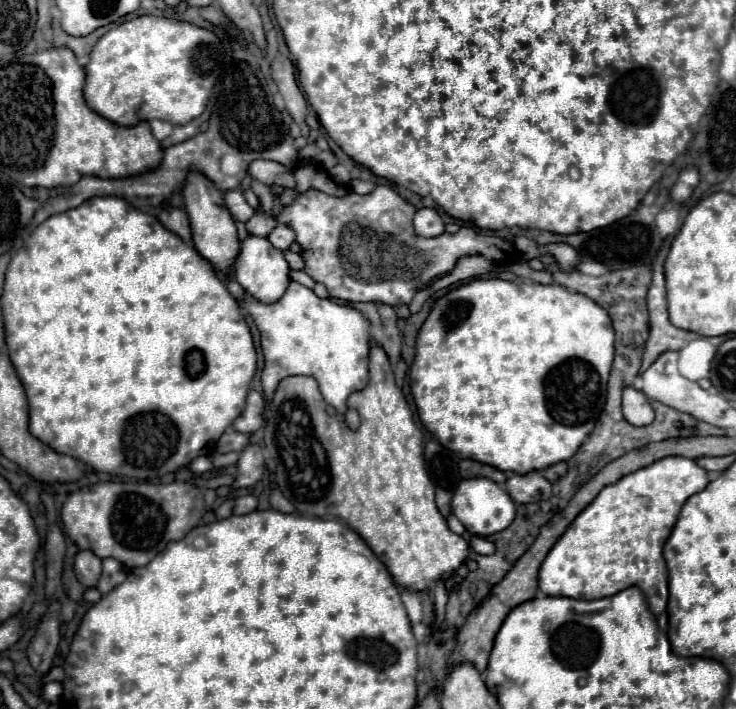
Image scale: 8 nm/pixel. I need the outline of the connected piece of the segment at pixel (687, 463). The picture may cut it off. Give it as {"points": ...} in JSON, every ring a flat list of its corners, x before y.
{"points":[[671,456,605,486,547,554,539,570,539,590,545,596,597,600,637,586,647,596,653,614,665,612,669,590,663,544,667,542,685,500,691,494,701,492,707,484,707,472,697,466,695,460]]}

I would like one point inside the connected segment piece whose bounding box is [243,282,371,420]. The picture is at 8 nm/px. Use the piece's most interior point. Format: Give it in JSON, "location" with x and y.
{"location":[302,335]}

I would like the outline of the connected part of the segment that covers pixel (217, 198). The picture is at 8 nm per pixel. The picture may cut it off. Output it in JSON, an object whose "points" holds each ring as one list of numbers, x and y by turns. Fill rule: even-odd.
{"points":[[191,170,187,174,185,186,183,186,183,196,185,196,185,208,191,220,191,230,193,230,193,242,195,250,219,272,225,276,233,274,233,264,237,260,237,254,241,250,241,240,237,236,235,220,231,218,229,210,225,208,223,194,213,186,209,178,205,178,201,172]]}

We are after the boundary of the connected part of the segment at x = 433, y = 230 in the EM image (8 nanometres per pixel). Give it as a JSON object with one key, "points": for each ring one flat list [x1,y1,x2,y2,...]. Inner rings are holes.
{"points":[[421,208,415,212,415,232,419,236,439,236,445,232,445,224,443,224,443,218,439,216,439,212,435,208]]}

